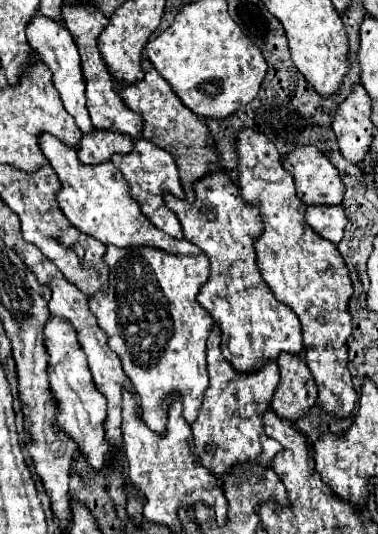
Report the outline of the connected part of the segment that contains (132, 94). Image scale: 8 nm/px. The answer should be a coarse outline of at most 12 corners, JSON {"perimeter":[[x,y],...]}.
{"perimeter":[[142,60],[144,78],[118,84],[126,108],[142,116],[142,136],[168,150],[186,200],[210,162],[204,122]]}

